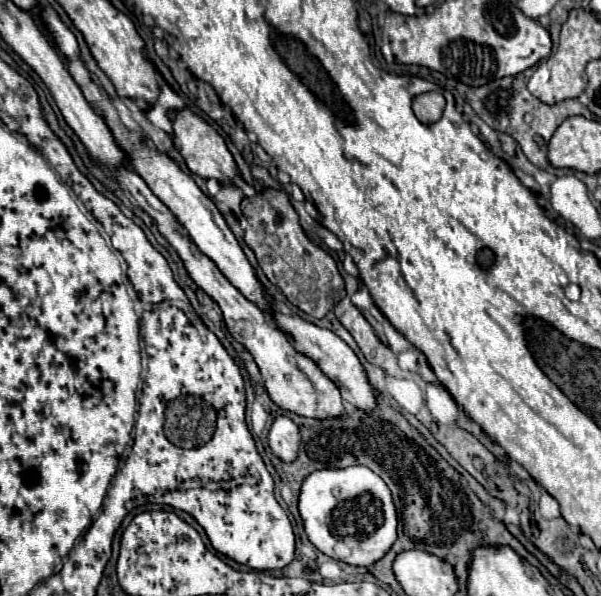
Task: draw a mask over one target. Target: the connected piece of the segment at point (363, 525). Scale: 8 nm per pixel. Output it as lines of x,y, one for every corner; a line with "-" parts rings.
363,465
351,469
321,469
311,473
301,487
299,513
309,541
319,551
355,567
371,567
393,547
397,539
397,511
391,501
391,491
379,475

